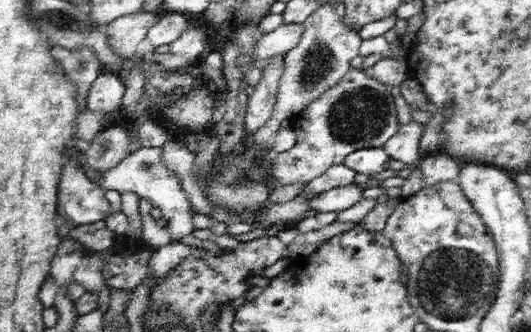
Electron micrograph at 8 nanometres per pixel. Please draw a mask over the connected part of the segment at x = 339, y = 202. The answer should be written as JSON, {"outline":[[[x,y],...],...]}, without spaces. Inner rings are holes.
{"outline":[[[350,182],[350,184],[337,186],[322,192],[320,196],[312,200],[312,209],[317,212],[342,212],[360,202],[364,197],[364,190],[357,186],[356,183]]]}

